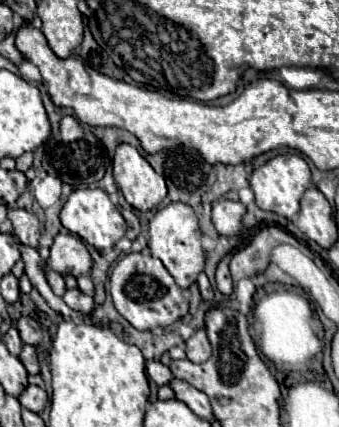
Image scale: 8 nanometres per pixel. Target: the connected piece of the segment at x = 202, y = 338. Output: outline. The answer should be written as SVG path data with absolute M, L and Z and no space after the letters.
M201 328L197 330L187 342L185 342L185 352L191 362L205 362L211 356L211 344L207 338L207 332Z

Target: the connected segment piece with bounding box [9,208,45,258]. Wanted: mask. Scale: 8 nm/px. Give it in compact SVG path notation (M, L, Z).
M9 210L9 220L15 228L15 234L19 238L21 244L25 246L31 246L31 248L37 248L39 254L45 258L45 248L41 248L41 242L39 242L39 220L35 218L33 212L29 210Z

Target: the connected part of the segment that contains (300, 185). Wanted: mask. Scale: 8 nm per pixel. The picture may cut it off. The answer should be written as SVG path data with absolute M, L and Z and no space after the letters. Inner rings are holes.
M281 154L271 158L269 162L265 162L261 168L257 168L249 180L249 186L255 194L255 202L261 210L267 212L275 212L279 216L285 218L293 218L299 212L299 200L303 196L303 192L309 188L311 184L311 172L307 162L297 156L297 154Z

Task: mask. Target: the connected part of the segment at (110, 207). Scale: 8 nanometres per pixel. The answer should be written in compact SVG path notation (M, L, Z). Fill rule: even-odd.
M79 188L79 190L73 190L71 196L67 198L63 210L61 210L61 224L77 234L81 240L85 240L87 244L95 246L97 250L103 250L103 248L113 248L115 242L119 238L125 236L125 220L119 212L119 208L109 200L107 192L103 190L91 190L91 188Z

